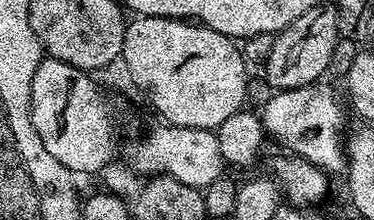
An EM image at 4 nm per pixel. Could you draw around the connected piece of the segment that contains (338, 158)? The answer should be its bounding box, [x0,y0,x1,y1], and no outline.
[260,84,347,176]

